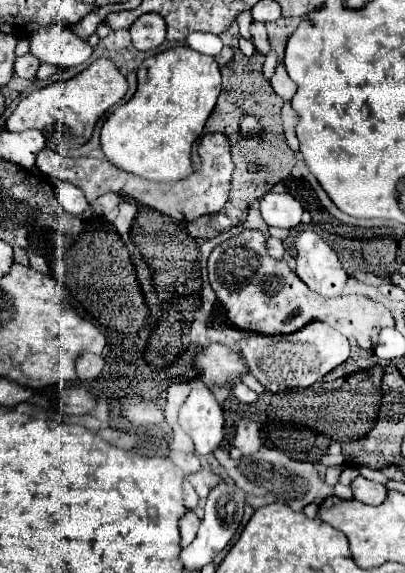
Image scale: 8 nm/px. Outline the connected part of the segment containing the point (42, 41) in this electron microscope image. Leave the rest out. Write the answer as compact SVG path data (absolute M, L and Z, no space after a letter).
M49 25L37 29L29 37L29 53L41 63L49 63L59 69L69 69L85 63L93 49L87 41L73 35L61 25Z

